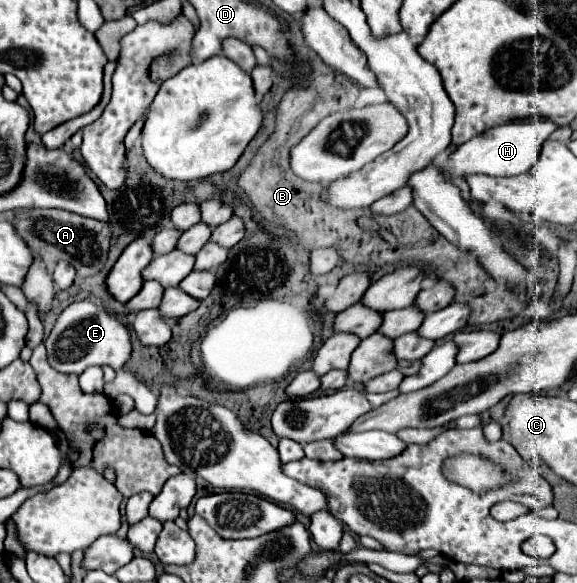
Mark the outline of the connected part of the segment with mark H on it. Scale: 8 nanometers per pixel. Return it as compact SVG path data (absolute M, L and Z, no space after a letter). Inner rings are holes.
M533 119L533 121L519 121L519 123L507 123L507 125L497 125L495 129L487 129L481 133L479 143L481 151L485 157L475 157L475 137L465 141L463 145L457 145L445 163L437 165L441 175L451 181L457 177L467 179L469 175L491 175L491 177L511 177L511 175L521 175L531 165L535 165L543 143L547 137L557 129L559 125L547 119Z

